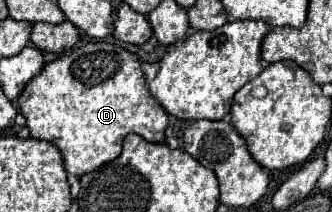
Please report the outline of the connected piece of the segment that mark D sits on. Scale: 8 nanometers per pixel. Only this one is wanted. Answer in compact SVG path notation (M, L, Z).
M89 42L83 48L73 50L73 54L63 54L57 60L43 66L39 76L35 76L19 96L19 110L27 120L29 134L39 140L55 144L63 156L67 174L83 176L95 168L115 160L121 152L121 142L127 134L139 134L147 142L165 142L167 114L149 94L139 58L113 42Z

